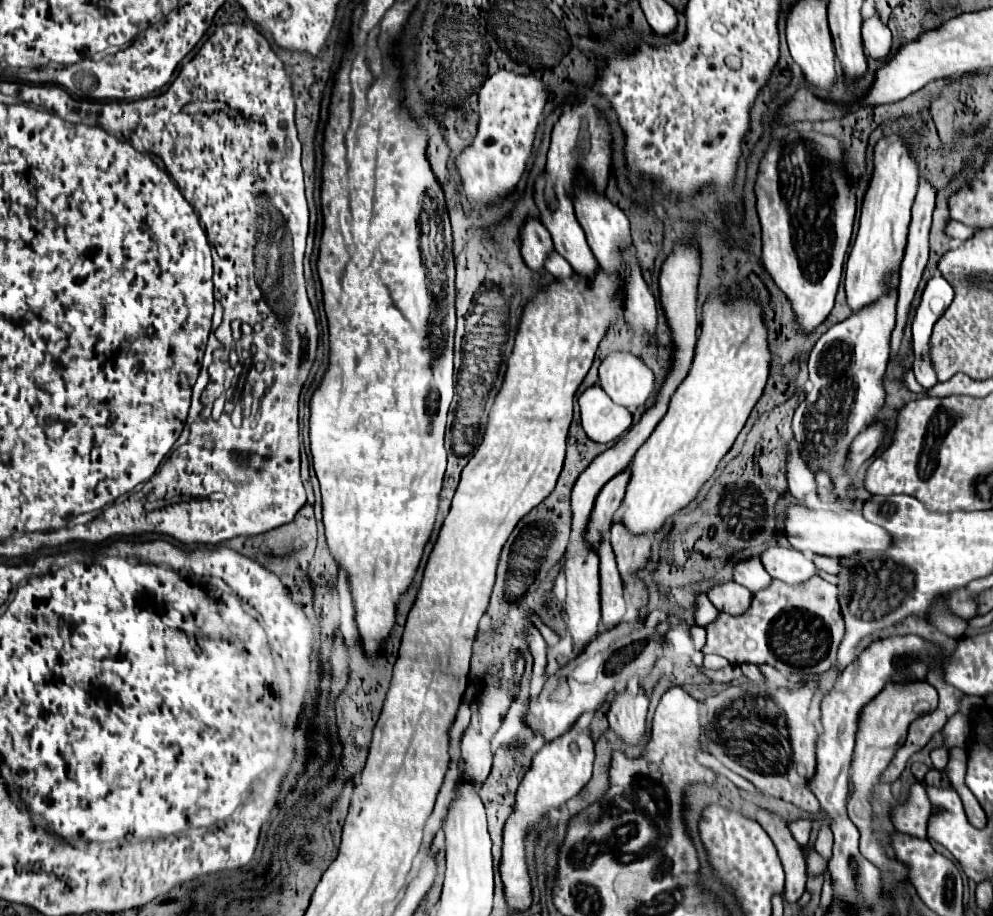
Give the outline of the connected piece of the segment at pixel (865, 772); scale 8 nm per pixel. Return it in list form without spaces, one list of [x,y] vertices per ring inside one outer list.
[[[911,681],[911,683],[887,685],[877,697],[873,697],[873,701],[869,701],[869,705],[865,705],[865,709],[861,711],[861,717],[859,717],[859,725],[857,725],[855,759],[853,759],[853,775],[851,775],[851,779],[855,783],[855,793],[853,793],[853,797],[851,797],[849,805],[847,805],[847,809],[849,809],[849,819],[861,831],[859,851],[861,851],[863,857],[867,857],[871,863],[875,863],[883,871],[883,883],[885,883],[889,893],[891,893],[891,889],[893,889],[893,885],[897,881],[907,877],[907,869],[897,859],[885,857],[885,853],[881,851],[877,839],[871,835],[873,809],[871,809],[871,803],[869,803],[869,793],[871,793],[873,785],[879,781],[879,775],[891,763],[895,751],[905,743],[907,729],[909,729],[911,721],[915,721],[919,717],[919,711],[915,707],[921,707],[921,703],[929,703],[929,705],[938,703],[937,691],[927,681]]]

